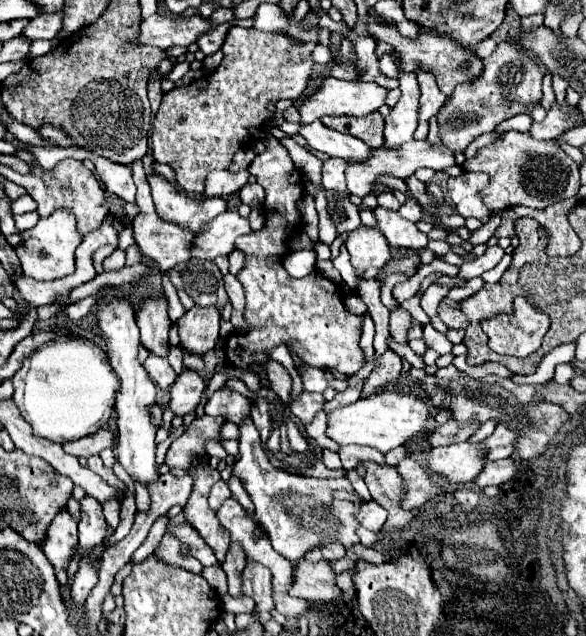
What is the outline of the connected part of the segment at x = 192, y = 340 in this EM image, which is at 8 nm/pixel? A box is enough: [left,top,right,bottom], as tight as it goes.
[179,307,221,353]

